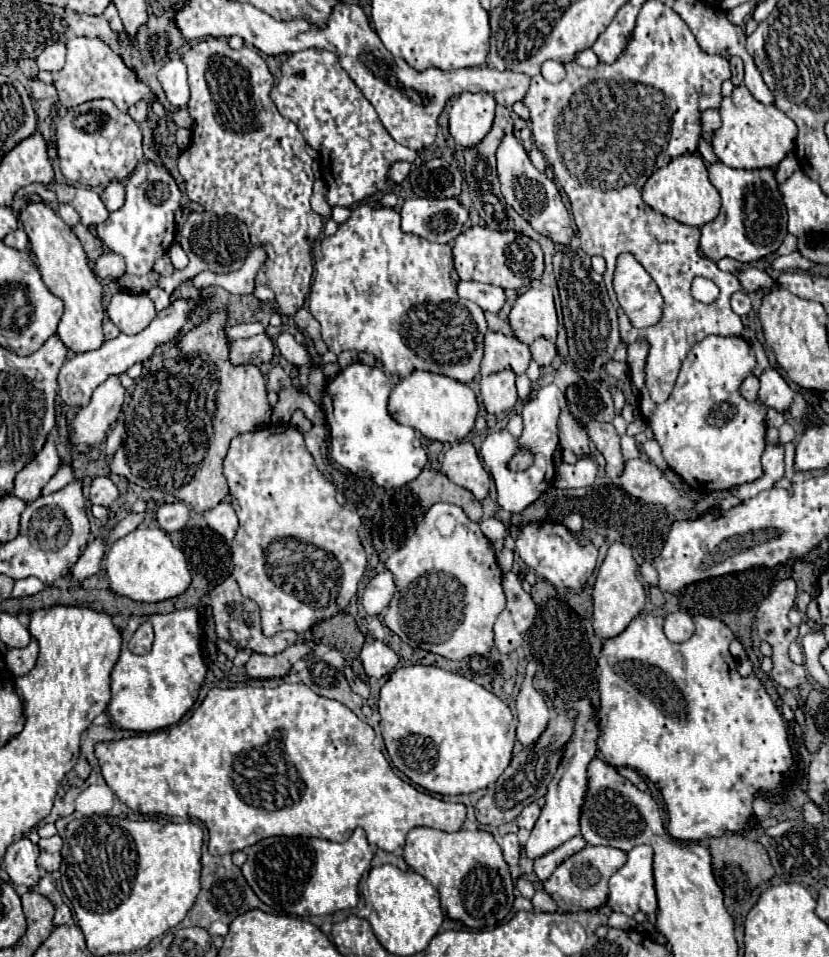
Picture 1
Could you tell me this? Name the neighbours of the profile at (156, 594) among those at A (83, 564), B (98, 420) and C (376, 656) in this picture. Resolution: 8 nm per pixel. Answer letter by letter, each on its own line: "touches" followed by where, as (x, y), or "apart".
A: touches (103, 558)
B: apart
C: apart

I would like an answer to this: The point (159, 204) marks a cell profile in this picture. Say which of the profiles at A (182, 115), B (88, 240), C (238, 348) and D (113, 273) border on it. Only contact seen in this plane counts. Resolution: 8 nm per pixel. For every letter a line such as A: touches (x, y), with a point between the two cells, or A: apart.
A: apart
B: touches (101, 241)
C: apart
D: touches (118, 254)

